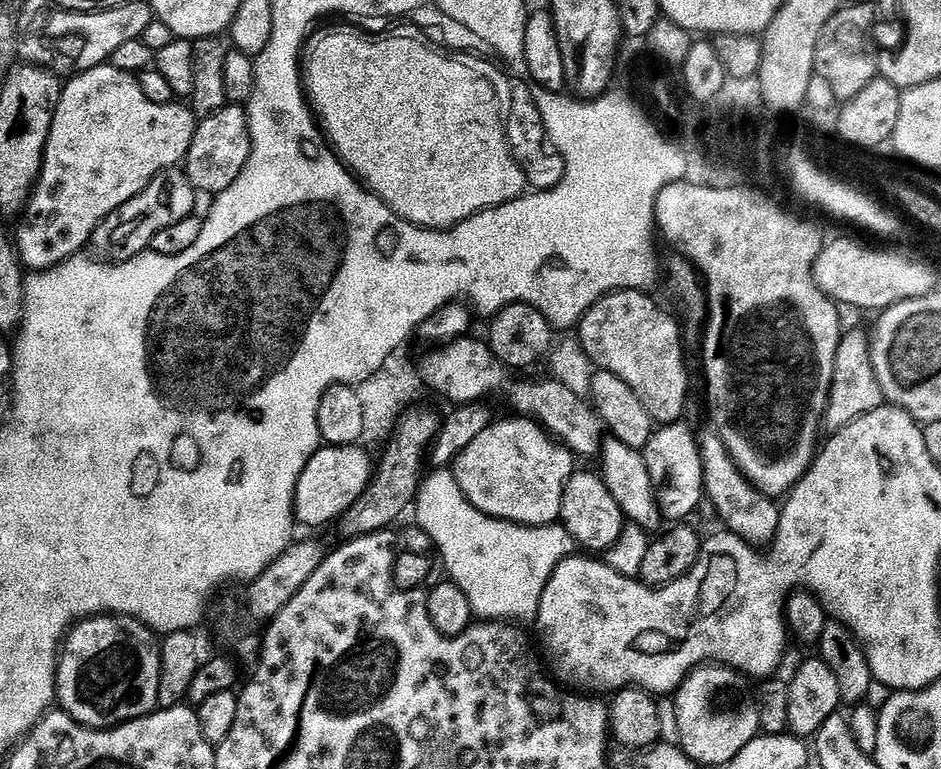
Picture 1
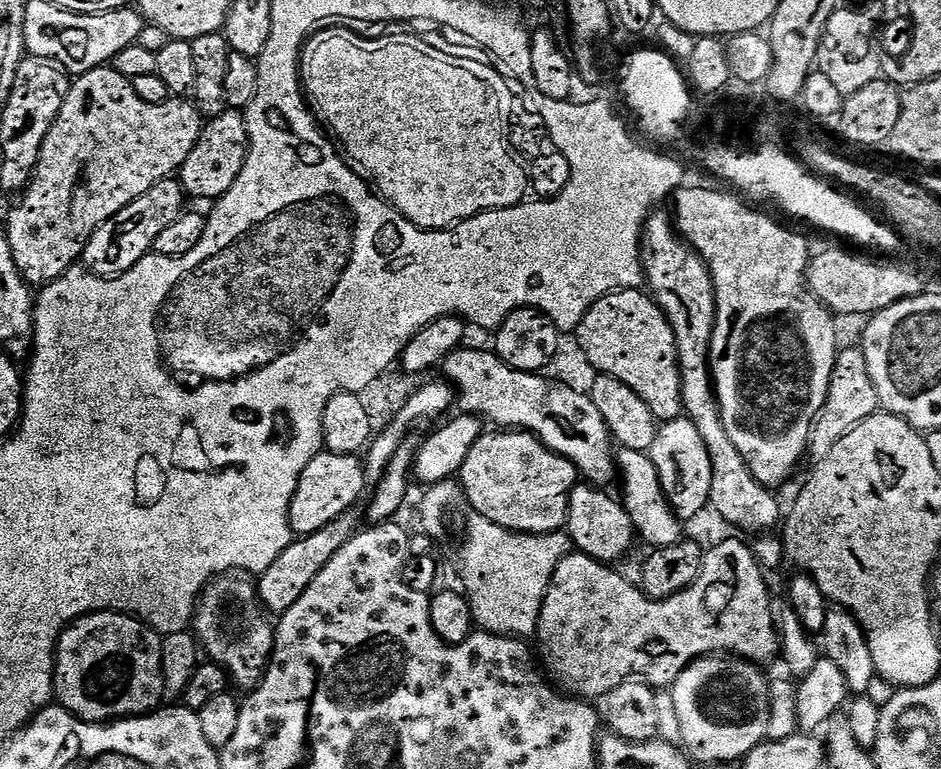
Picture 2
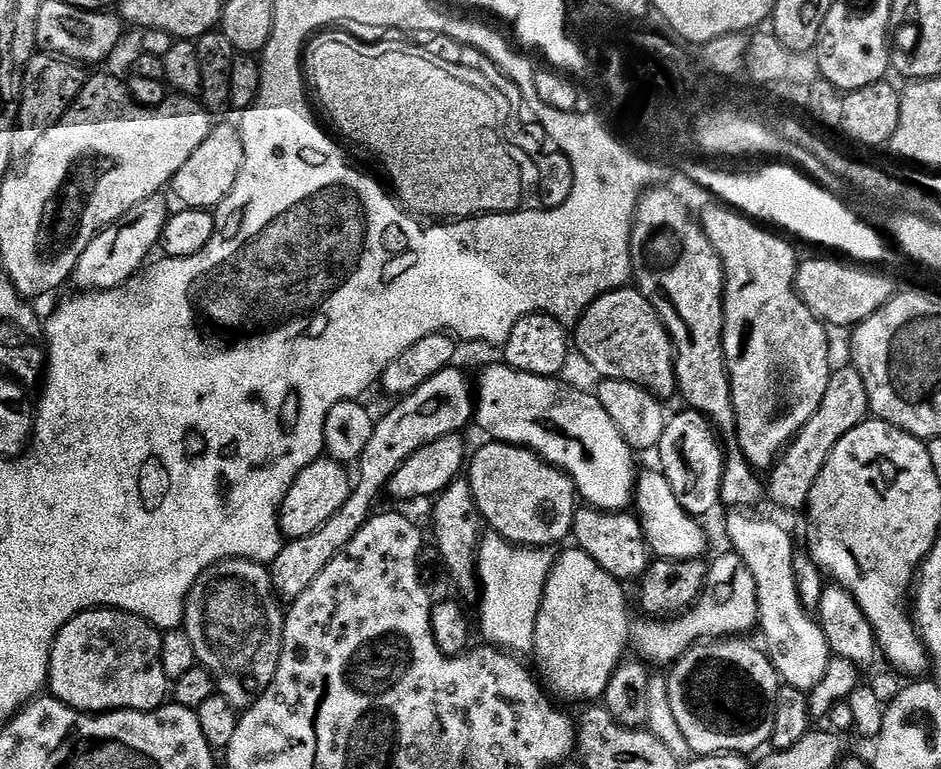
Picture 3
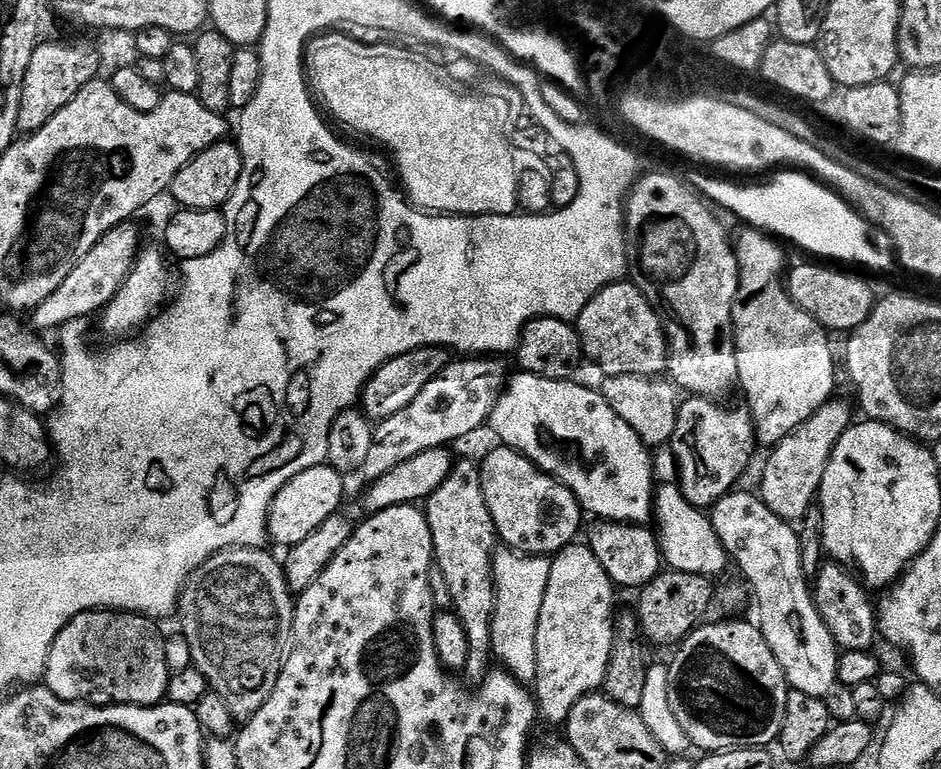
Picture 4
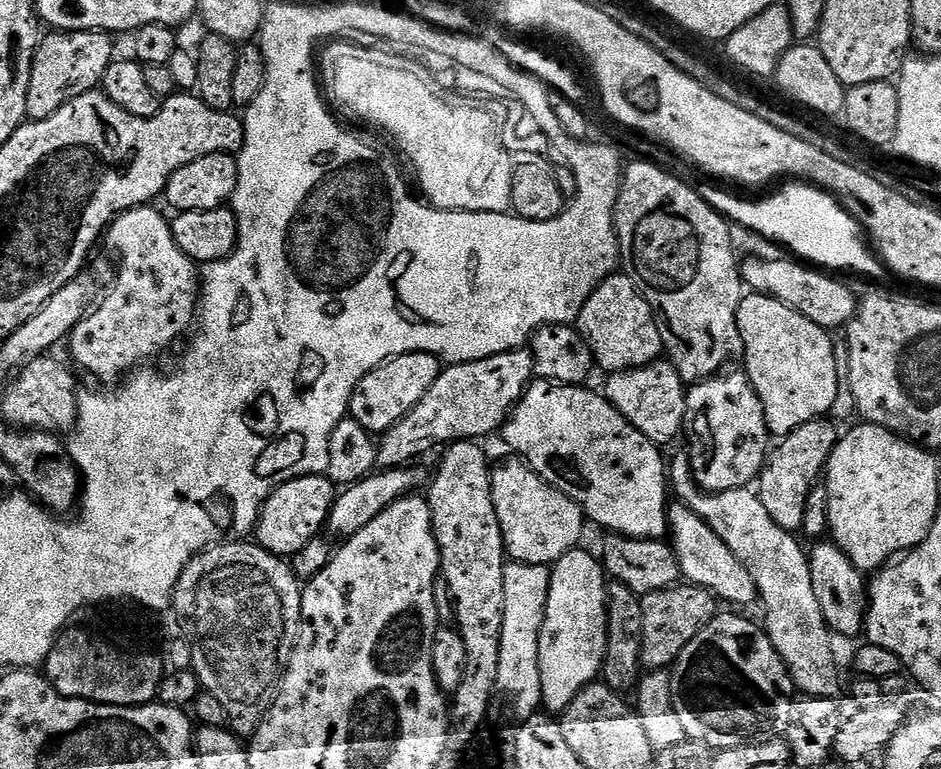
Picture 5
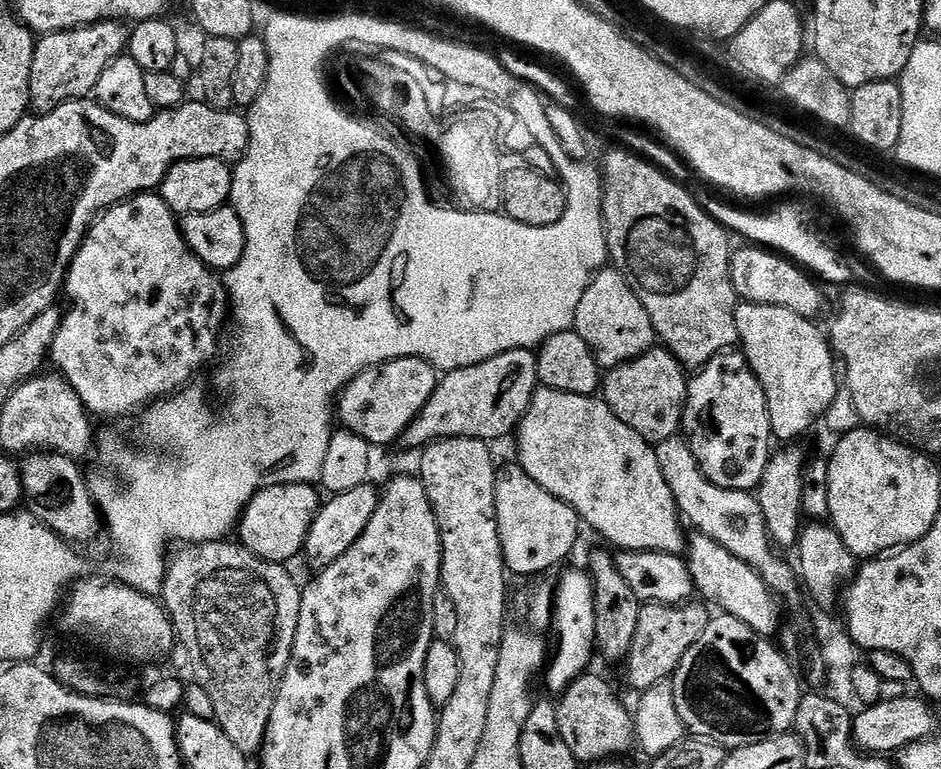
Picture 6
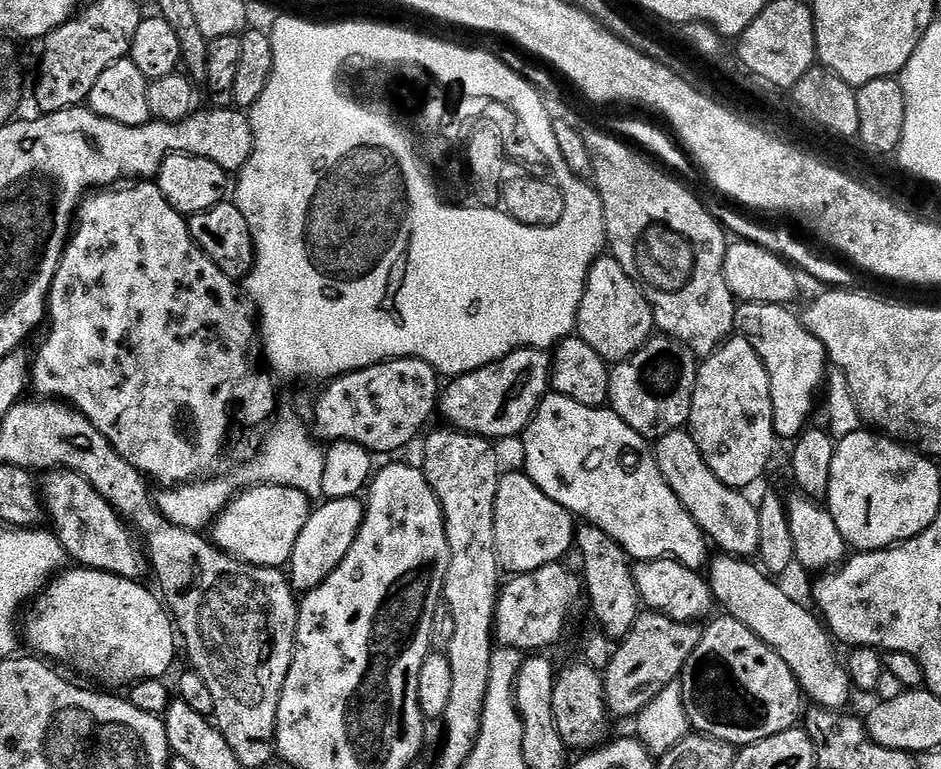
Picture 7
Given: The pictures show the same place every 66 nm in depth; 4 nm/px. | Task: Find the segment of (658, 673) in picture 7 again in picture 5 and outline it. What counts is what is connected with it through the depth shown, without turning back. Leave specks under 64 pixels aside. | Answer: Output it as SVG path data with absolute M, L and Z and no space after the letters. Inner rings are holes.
M687 582L677 583L666 590L646 594L641 599L642 630L640 659L648 670L667 669L694 642L694 638L718 615L718 601L713 593Z

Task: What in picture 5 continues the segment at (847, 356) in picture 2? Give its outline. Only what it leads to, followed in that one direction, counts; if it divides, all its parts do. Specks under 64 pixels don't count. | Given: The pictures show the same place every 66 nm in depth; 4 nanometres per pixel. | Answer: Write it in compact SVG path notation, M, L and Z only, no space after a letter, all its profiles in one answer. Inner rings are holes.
M821 418L798 426L777 443L780 444L777 448L775 445L769 451L764 461L764 469L758 477L758 495L770 518L774 518L782 530L793 534L800 532L802 518L806 515L806 498L810 498L810 490L817 487L819 480L816 479L825 475L828 459L836 448L838 431L830 421Z

